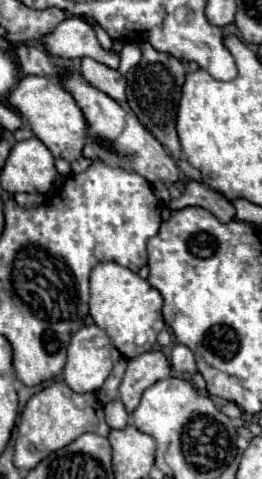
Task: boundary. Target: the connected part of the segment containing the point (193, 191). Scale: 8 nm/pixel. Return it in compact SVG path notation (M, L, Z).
M187 182L185 192L167 204L169 210L181 210L187 206L205 208L211 214L215 214L219 218L219 222L229 222L235 218L235 210L227 200L223 200L215 190L211 190L203 184L197 184L197 182Z

